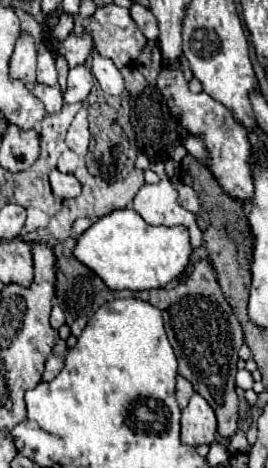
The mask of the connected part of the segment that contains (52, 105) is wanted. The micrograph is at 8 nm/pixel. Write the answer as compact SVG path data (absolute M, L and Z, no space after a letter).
M36 83L34 85L34 95L44 101L46 111L50 115L58 113L62 109L62 91L60 91L58 85L54 85L54 87L42 87L42 83Z

